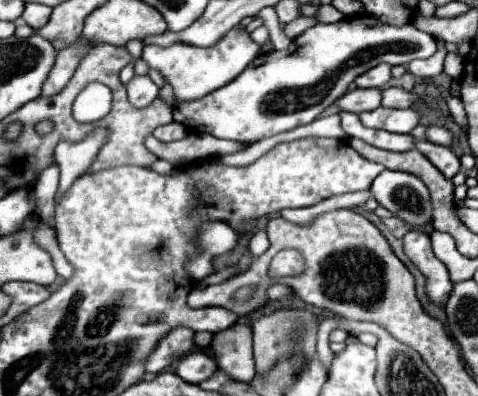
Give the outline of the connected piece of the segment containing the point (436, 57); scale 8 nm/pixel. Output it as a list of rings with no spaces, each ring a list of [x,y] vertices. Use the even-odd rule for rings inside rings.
[[[439,40],[439,48],[437,48],[437,54],[433,54],[431,58],[427,60],[415,60],[407,66],[407,70],[419,78],[435,78],[443,72],[443,60],[447,56],[447,50],[443,48],[443,42]]]

